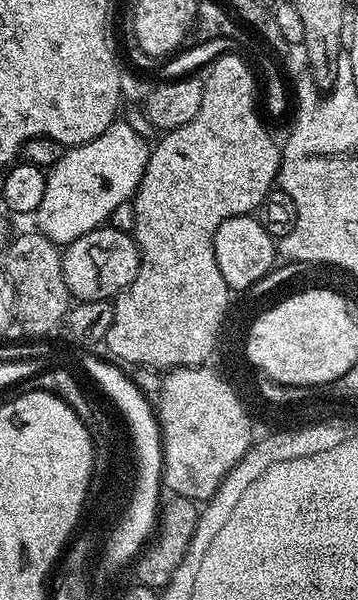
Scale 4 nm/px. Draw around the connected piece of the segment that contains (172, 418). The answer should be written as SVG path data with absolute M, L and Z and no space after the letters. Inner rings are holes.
M210 366L169 369L162 377L156 398L156 415L162 431L163 485L169 491L171 488L174 496L183 496L186 500L211 500L226 475L246 458L246 452L252 445L252 427L243 415L242 402L236 398L236 392L229 381Z

